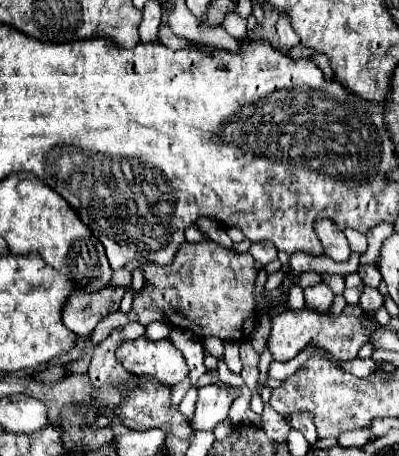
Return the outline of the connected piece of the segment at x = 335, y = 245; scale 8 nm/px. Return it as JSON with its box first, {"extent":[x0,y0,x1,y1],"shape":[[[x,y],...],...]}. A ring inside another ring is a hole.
{"extent":[315,220,349,262],"shape":[[[317,220],[315,222],[315,234],[323,246],[323,254],[329,256],[335,262],[349,260],[349,244],[345,234],[335,226],[331,220]]]}

